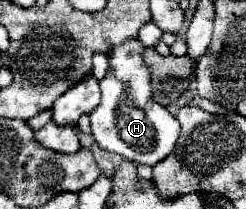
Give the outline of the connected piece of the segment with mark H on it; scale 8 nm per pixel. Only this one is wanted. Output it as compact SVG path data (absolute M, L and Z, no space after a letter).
M139 38L125 40L125 44L119 44L113 48L113 52L109 52L109 70L101 80L101 102L89 114L89 118L93 138L103 150L121 154L135 164L155 166L167 158L169 152L173 152L181 126L175 116L167 112L167 108L153 100L149 68L145 68L143 52L145 46L139 42Z

